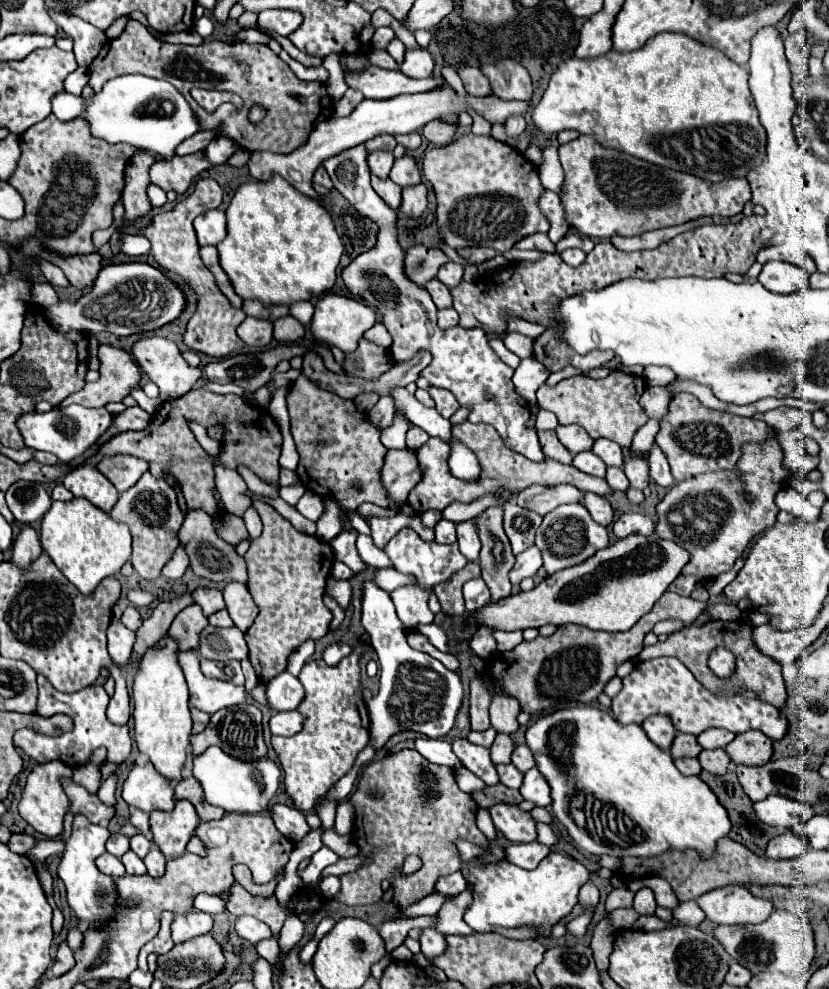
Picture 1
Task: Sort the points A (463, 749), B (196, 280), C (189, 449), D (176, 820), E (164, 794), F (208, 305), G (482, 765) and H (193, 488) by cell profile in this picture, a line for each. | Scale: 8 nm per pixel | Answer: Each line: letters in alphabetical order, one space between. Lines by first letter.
A G
B F
C H
D
E

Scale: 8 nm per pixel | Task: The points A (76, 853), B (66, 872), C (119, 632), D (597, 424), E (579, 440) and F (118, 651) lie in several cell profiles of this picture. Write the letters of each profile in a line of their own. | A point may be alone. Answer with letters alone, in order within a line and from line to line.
A B
C F
D
E

